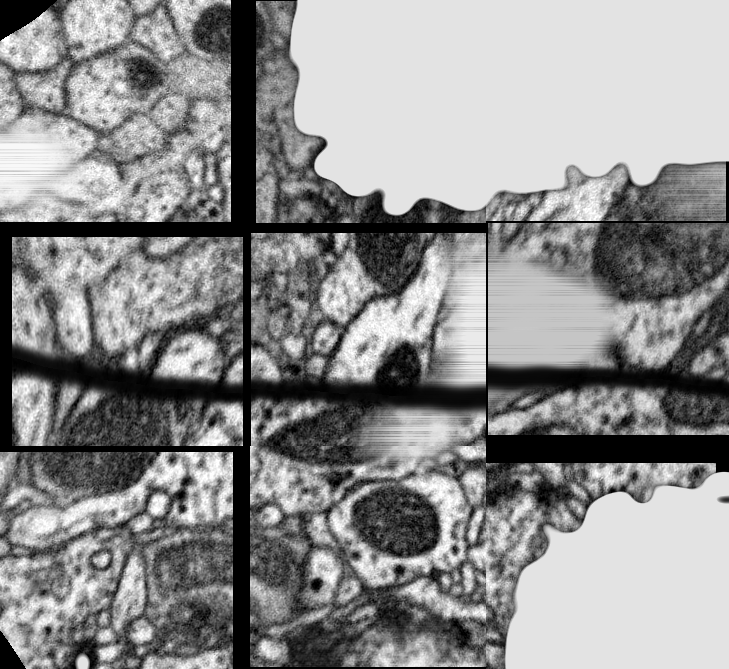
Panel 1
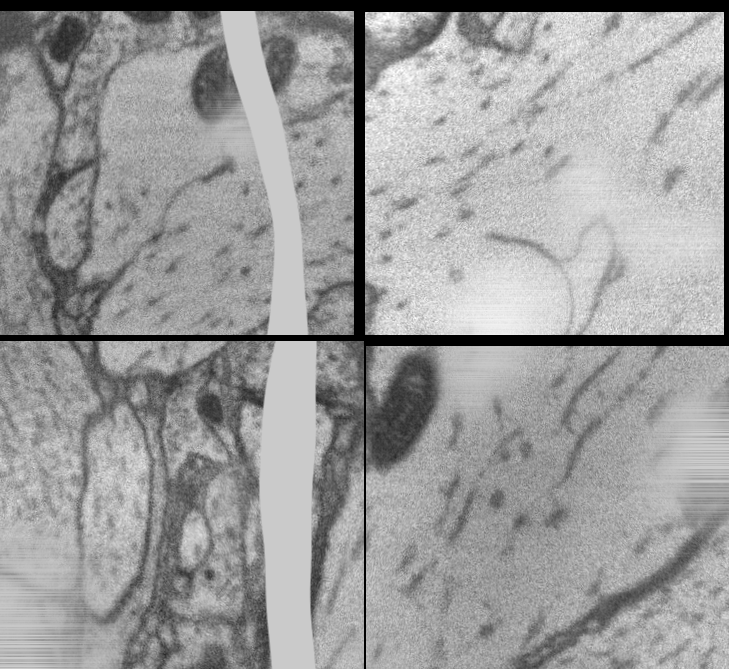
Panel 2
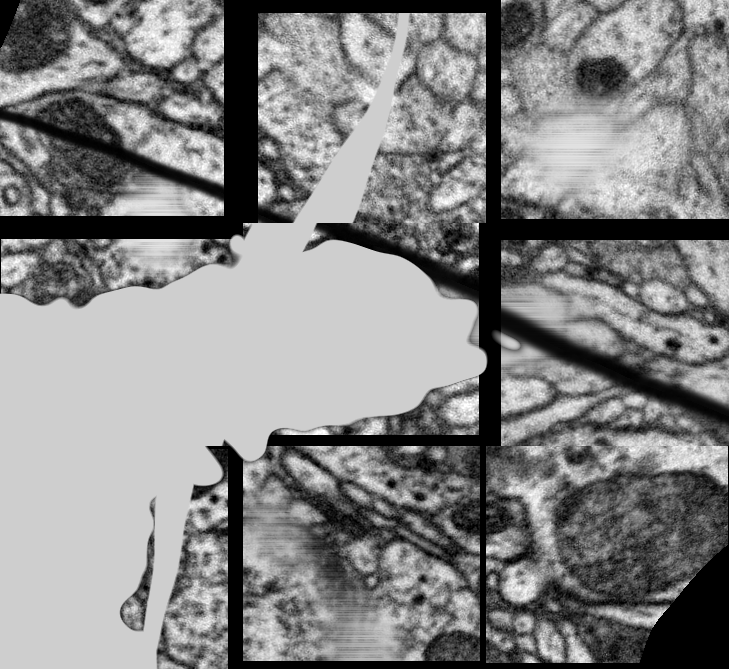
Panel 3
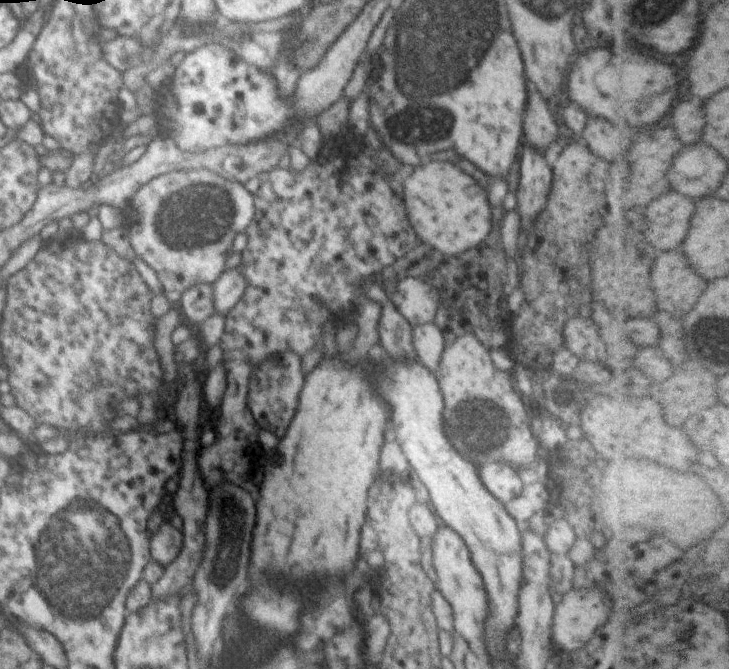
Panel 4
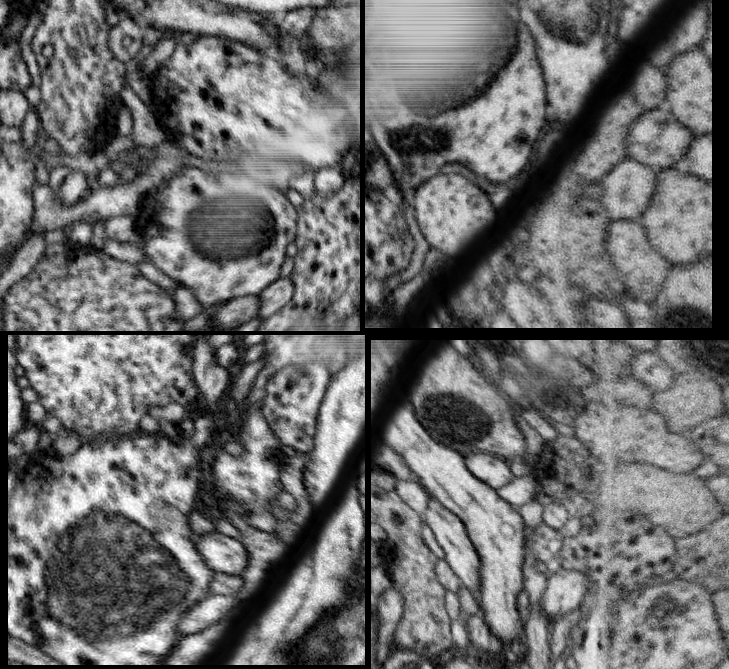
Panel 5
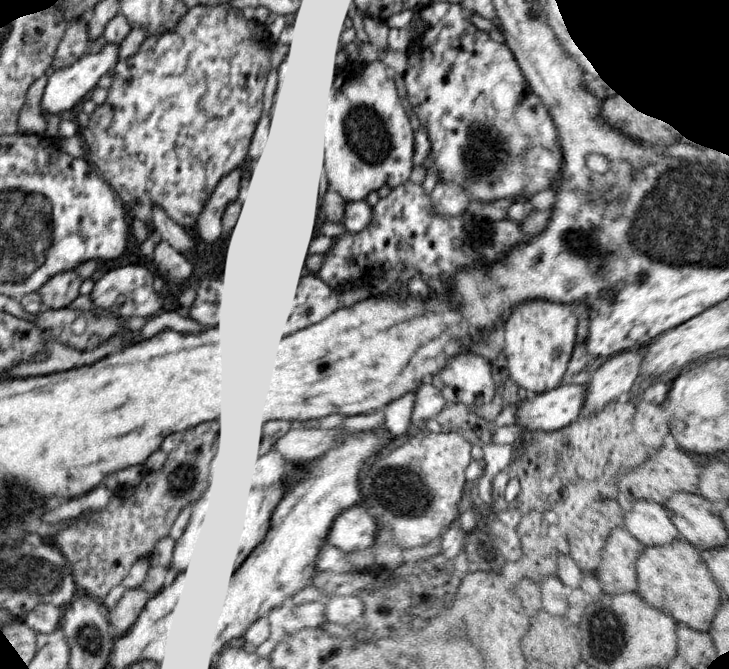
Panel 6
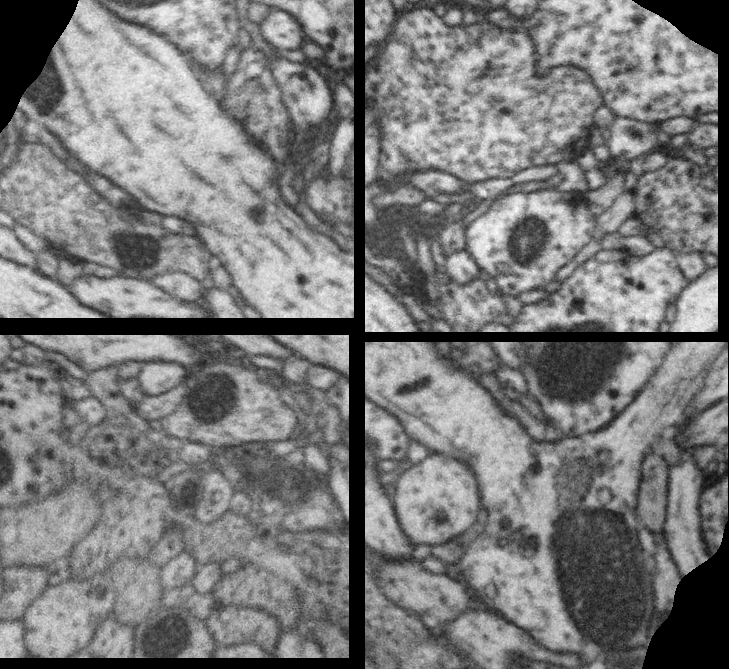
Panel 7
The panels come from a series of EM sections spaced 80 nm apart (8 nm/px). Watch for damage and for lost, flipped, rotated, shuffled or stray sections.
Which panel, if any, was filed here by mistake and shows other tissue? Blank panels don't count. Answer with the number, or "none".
2

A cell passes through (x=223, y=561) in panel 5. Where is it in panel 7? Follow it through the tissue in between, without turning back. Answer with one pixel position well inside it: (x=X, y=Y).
(x=280, y=30)

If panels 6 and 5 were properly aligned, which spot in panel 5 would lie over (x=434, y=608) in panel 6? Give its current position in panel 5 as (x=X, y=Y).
(x=594, y=470)

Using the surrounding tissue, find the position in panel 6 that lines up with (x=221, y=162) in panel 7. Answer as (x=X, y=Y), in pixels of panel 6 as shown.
(x=137, y=385)

